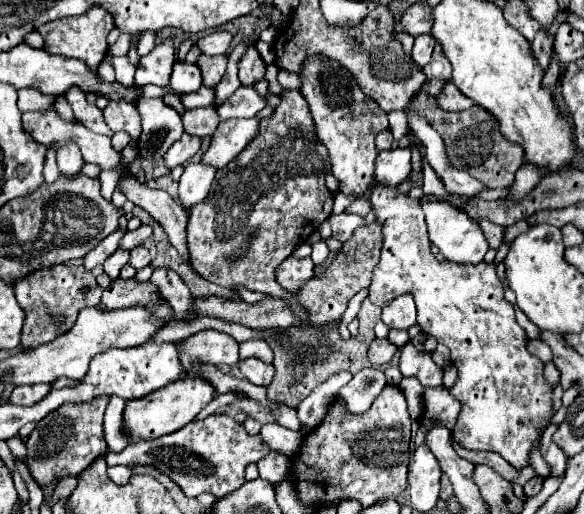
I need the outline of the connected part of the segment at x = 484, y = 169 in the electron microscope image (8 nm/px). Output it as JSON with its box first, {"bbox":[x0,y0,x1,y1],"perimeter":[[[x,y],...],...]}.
{"bbox":[405,90,523,188],"perimeter":[[[421,90],[411,98],[405,112],[427,118],[427,122],[441,134],[451,166],[455,166],[457,170],[469,172],[473,178],[477,178],[487,188],[509,188],[511,186],[515,170],[523,162],[523,148],[515,142],[509,142],[501,134],[499,122],[495,120],[495,116],[491,116],[491,112],[487,112],[485,108],[477,104],[471,110],[445,112],[445,110],[439,110],[433,96],[427,96]]]}

